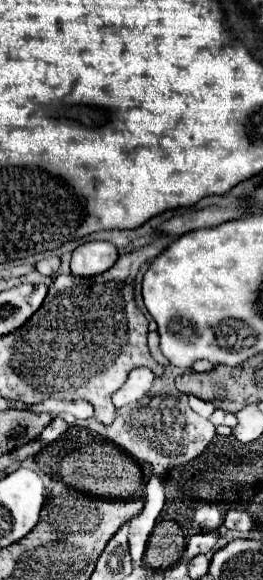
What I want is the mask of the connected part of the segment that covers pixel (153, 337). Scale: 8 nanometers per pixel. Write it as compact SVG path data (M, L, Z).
M152 331L148 333L147 336L148 347L150 349L150 353L152 357L161 365L169 365L169 361L162 354L159 349L160 337L158 331Z

